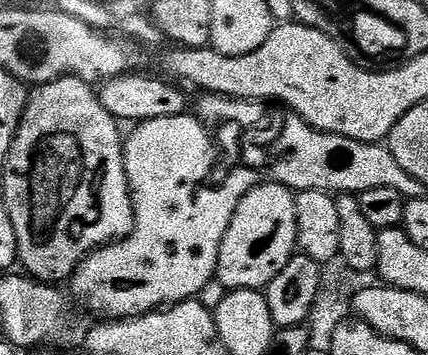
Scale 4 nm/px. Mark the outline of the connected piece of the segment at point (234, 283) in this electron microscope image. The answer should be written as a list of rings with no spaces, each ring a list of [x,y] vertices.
[[[260,183],[236,207],[232,223],[220,243],[216,279],[227,291],[232,289],[265,290],[288,267],[298,249],[295,194],[284,185]]]

